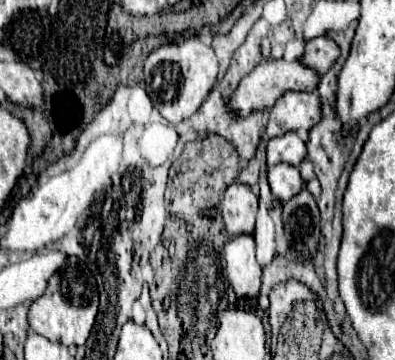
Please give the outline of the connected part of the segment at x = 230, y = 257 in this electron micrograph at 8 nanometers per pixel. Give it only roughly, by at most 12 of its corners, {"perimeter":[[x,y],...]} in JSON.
{"perimeter":[[252,235],[228,239],[224,271],[238,298],[256,297],[262,269]]}

